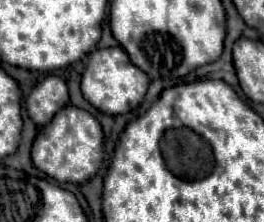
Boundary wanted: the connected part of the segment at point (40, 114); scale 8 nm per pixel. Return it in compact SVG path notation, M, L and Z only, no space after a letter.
M46 76L32 88L26 100L26 110L38 126L46 126L54 112L68 104L68 86L60 76Z

